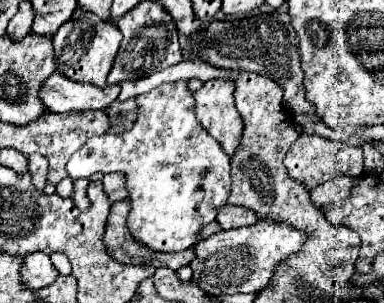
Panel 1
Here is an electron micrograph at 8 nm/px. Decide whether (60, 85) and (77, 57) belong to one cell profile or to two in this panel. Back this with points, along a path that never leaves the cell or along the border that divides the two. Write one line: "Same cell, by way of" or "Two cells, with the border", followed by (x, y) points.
Two cells, with the border (56, 71), (70, 80), (85, 82), (98, 86), (98, 88), (106, 88), (109, 85)

